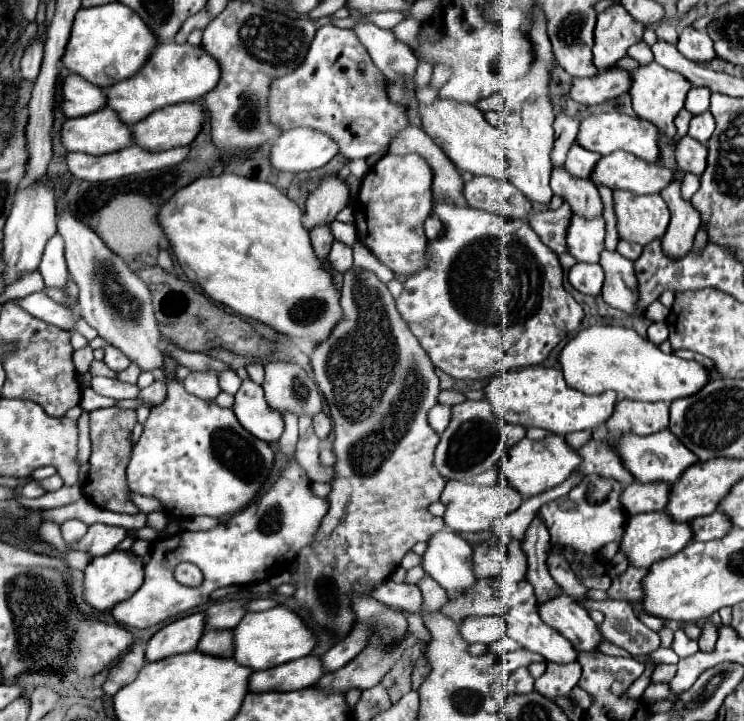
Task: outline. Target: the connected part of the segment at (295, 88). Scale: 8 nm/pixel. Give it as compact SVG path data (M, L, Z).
M331 24L317 30L311 42L311 48L305 56L305 62L295 72L273 80L271 96L269 96L269 112L271 112L273 124L281 126L283 130L309 126L319 132L325 132L339 144L341 154L349 160L355 160L355 158L367 160L373 154L387 152L389 146L393 144L393 138L397 138L397 134L403 128L411 126L409 116L403 108L405 106L391 102L387 78L381 74L381 70L377 70L377 66L373 66L369 52L365 50L365 46L361 46L355 32L343 30Z

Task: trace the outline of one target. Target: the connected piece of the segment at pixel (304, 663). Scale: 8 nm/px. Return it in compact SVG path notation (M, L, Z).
M305 656L297 662L287 662L273 670L253 672L249 678L249 692L291 692L313 686L323 676L321 660Z

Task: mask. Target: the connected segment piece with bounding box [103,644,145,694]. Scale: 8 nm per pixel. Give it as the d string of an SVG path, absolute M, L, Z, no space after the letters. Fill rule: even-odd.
M133 644L129 652L121 656L121 660L109 670L109 676L103 684L105 694L115 694L119 688L127 686L133 682L139 674L139 670L145 666L145 656L143 656L145 646L143 644Z

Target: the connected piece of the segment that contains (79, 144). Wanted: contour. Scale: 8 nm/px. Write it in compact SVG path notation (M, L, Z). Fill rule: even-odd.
M101 108L93 114L65 120L61 128L61 144L67 152L101 156L127 148L131 144L131 132L129 126L117 120L113 110Z

